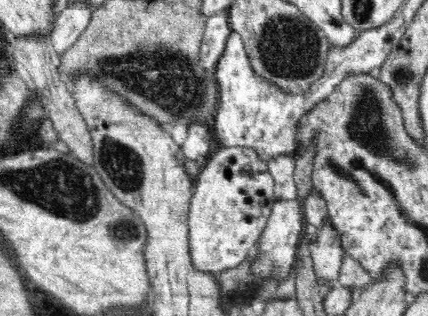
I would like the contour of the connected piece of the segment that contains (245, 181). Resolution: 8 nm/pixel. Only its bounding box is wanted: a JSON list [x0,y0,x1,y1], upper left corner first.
[188,146,275,274]

